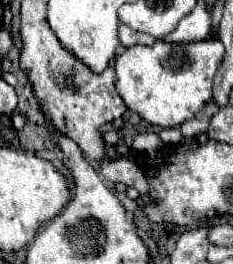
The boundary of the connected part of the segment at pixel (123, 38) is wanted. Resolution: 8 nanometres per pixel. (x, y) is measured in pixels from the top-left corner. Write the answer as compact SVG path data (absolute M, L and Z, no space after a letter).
M119 25L119 41L121 41L123 47L135 47L135 45L151 45L151 43L155 43L157 39L153 39L151 35L133 31L133 29L129 29L127 25Z

